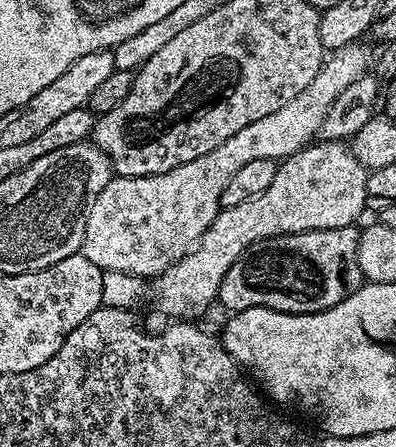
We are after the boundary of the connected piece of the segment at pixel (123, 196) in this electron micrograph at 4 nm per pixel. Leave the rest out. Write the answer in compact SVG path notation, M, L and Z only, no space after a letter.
M359 43L352 44L350 47L330 52L324 58L323 67L317 77L313 77L313 81L309 81L309 85L305 85L305 89L297 93L297 97L289 101L289 105L281 105L281 109L276 109L266 117L260 117L258 121L253 121L253 125L245 125L245 129L233 133L229 141L217 145L213 153L205 153L205 157L197 157L197 161L185 161L185 165L177 165L177 169L169 169L169 173L111 178L109 185L95 191L90 200L81 254L89 257L89 261L93 261L93 265L97 265L103 272L116 271L132 277L158 277L163 271L168 271L178 259L185 257L187 252L198 244L199 238L213 225L221 210L221 193L225 193L225 185L229 185L229 180L237 174L237 169L242 169L249 161L258 161L260 157L276 161L287 159L318 136L321 125L337 97L341 97L341 93L349 89L353 81L372 70L371 51L363 46Z

